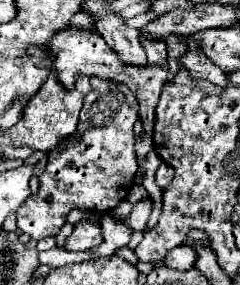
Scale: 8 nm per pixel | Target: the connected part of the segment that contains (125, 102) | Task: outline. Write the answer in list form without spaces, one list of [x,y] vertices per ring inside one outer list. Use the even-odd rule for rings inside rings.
[[[91,77],[91,91],[87,93],[79,117],[79,125],[75,135],[63,139],[53,151],[49,151],[49,163],[47,169],[43,171],[39,193],[31,195],[23,207],[17,213],[17,229],[21,233],[27,233],[31,239],[41,241],[45,237],[55,237],[59,229],[65,225],[67,215],[71,209],[85,209],[85,211],[97,211],[97,213],[107,213],[115,209],[131,191],[133,177],[137,173],[137,159],[135,159],[135,131],[133,125],[139,117],[137,113],[139,101],[135,93],[117,81],[107,81],[99,77]]]

